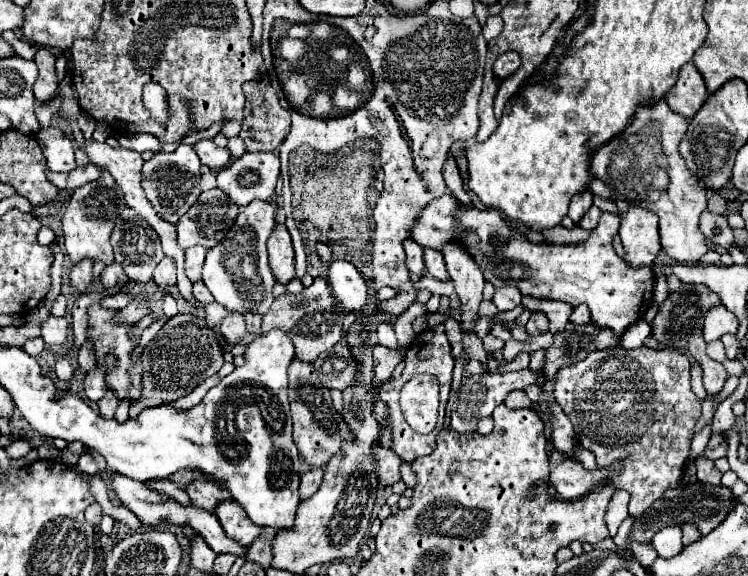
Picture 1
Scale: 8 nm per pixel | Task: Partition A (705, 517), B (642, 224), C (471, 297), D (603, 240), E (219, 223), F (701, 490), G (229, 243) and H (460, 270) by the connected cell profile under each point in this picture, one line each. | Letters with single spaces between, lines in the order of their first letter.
A F
B
C H
D
E
G

